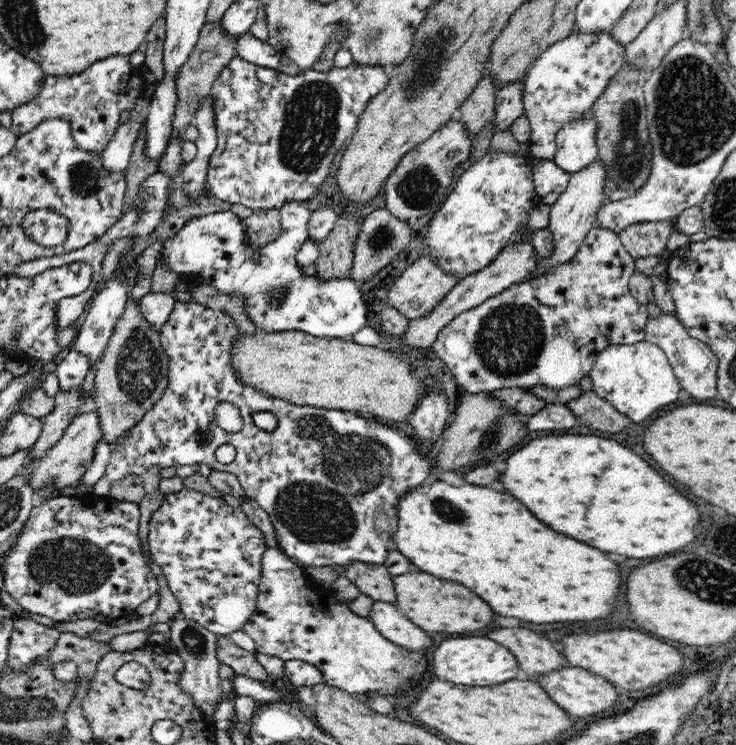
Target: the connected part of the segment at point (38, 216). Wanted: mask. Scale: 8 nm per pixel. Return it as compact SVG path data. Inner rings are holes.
M29 212L21 225L25 233L42 246L58 246L62 240L66 240L66 218L56 212Z

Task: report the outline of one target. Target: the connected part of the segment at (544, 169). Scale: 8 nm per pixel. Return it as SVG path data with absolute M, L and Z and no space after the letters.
M531 158L530 162L538 201L551 206L566 190L571 176L558 168L553 161Z

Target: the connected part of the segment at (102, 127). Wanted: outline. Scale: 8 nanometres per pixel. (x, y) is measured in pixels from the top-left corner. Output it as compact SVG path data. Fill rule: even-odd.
M112 55L91 64L84 72L77 75L48 76L45 75L42 90L38 93L37 99L26 104L21 104L12 112L12 124L9 128L18 137L26 136L28 132L34 131L41 122L48 119L62 119L70 123L72 138L76 147L87 154L100 155L108 144L114 140L122 112L132 112L137 100L145 97L144 92L147 83L136 67L132 66L129 57L124 55Z

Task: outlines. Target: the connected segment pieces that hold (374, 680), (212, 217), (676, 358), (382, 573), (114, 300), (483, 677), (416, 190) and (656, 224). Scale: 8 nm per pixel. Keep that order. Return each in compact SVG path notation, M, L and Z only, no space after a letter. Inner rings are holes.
M268 547L262 555L261 565L262 576L255 612L243 629L254 640L255 651L282 661L308 662L322 672L325 684L354 696L400 696L424 678L428 660L420 652L407 650L386 640L368 617L355 616L342 601L337 600L333 588L319 586L309 579L305 571L280 548Z
M287 201L283 206L282 210L279 210L280 214L282 214L282 226L281 226L281 234L276 240L272 242L268 242L268 244L262 244L260 248L255 248L253 244L249 244L249 240L247 240L247 236L245 233L245 224L243 220L238 217L238 214L235 214L233 211L225 211L225 212L214 212L213 214L202 216L200 218L192 218L190 219L184 226L181 231L178 231L172 238L169 238L164 242L164 252L166 256L165 262L167 262L168 267L172 272L175 272L182 282L188 282L191 284L188 291L193 292L193 286L198 286L198 284L206 284L207 286L216 288L216 291L222 293L222 295L226 295L226 297L236 297L236 299L240 299L242 301L242 307L244 307L244 313L250 317L250 321L254 323L254 327L265 330L266 333L277 333L282 331L300 331L306 332L314 337L328 337L331 339L345 339L349 340L352 334L356 334L360 328L364 328L367 326L366 321L366 304L364 304L364 299L362 298L362 292L360 291L360 285L354 283L351 279L320 279L318 275L314 274L312 276L305 276L303 272L301 272L302 267L298 264L296 260L296 255L300 250L301 244L304 244L304 240L309 236L309 219L311 216L310 210L308 210L306 204L300 203L299 201ZM278 289L278 291L285 292L285 296L283 298L273 298L273 292Z
M661 313L656 318L649 319L645 326L645 340L660 347L666 353L681 388L690 396L702 400L717 397L718 357L708 345L691 337L675 315Z
M350 562L342 568L341 575L373 601L394 603L396 600L392 576L384 564Z
M110 276L92 299L85 321L78 325L71 345L72 350L88 359L88 370L96 372L129 295L128 287Z
M480 636L442 640L432 654L430 666L438 678L450 680L456 684L466 684L466 686L502 684L506 680L514 680L520 672L516 658L502 644L488 638L480 638Z
M454 117L434 132L429 140L403 156L383 186L386 197L385 208L403 221L422 218L432 210L438 211L450 192L448 188L452 186L454 170L468 160L471 148L471 136L466 133L464 125Z
M650 220L630 224L618 233L626 252L635 259L659 256L666 250L666 241L675 229L671 220Z

